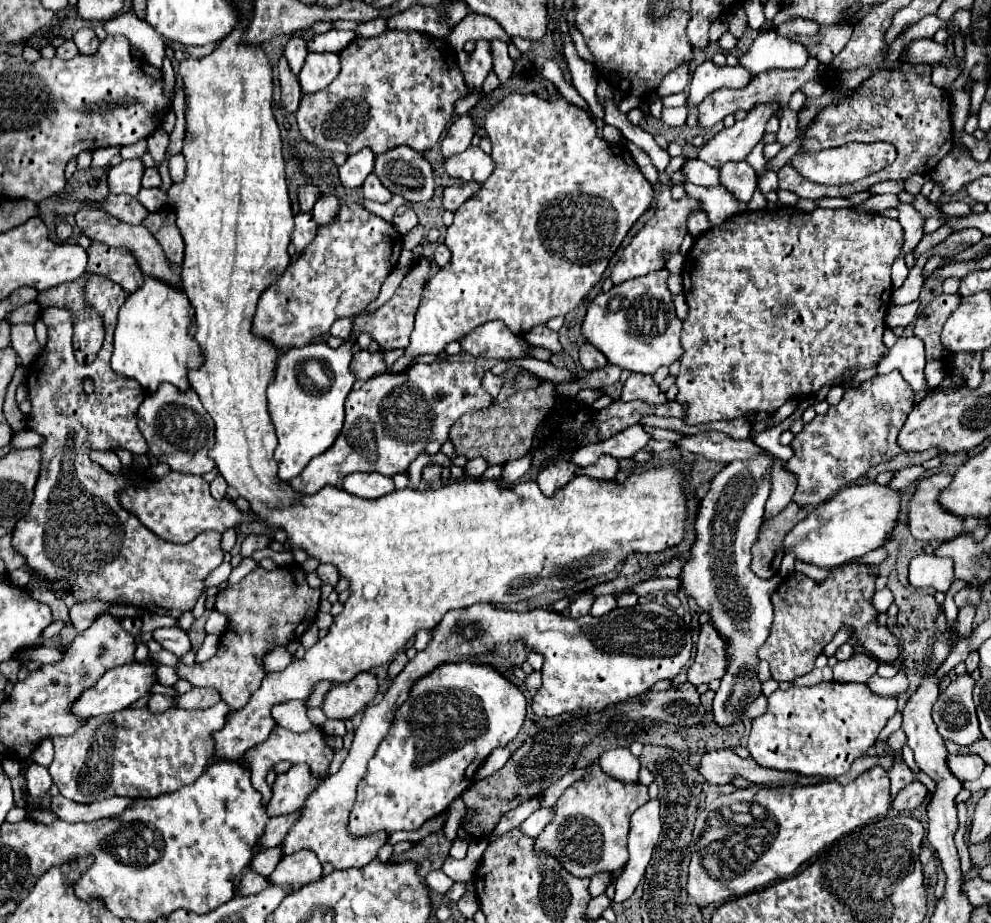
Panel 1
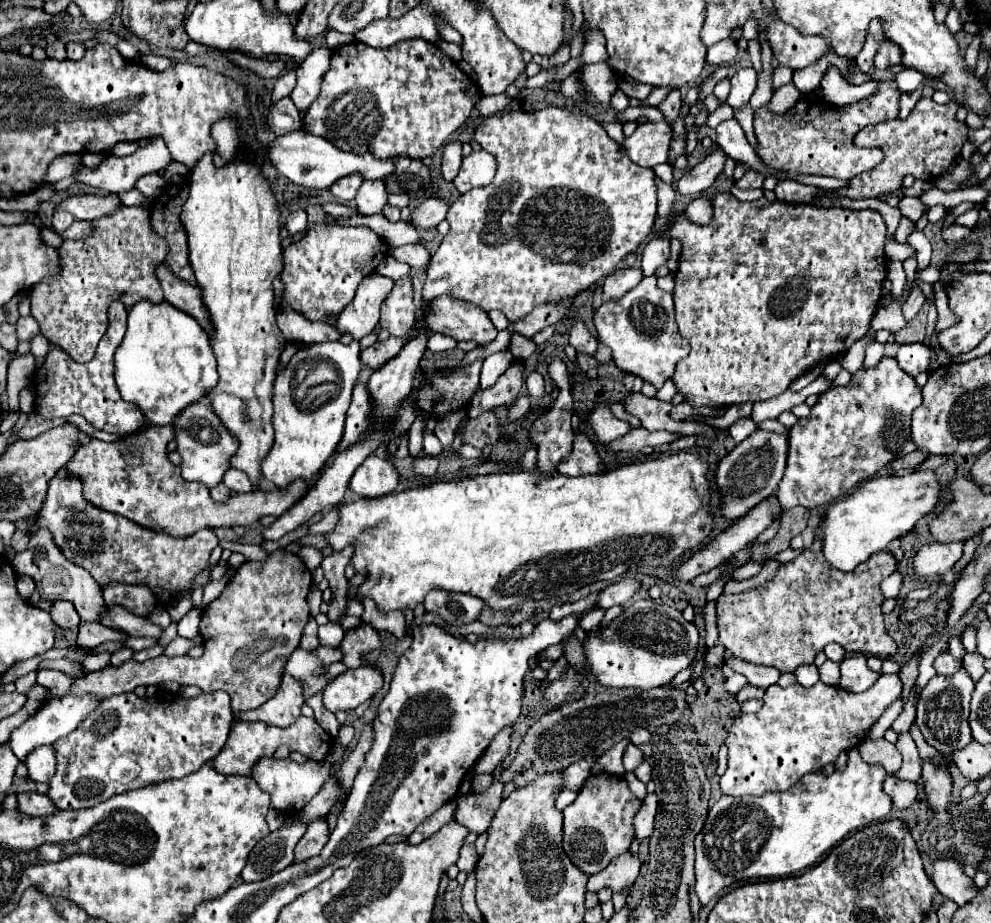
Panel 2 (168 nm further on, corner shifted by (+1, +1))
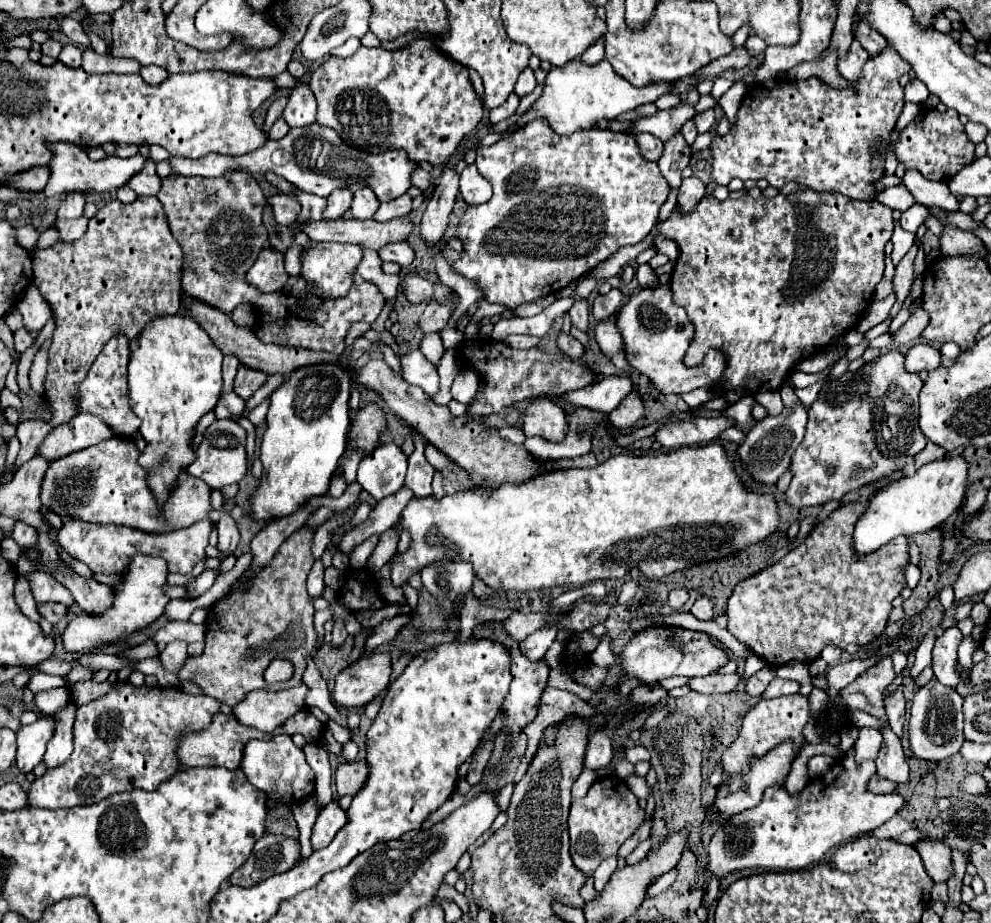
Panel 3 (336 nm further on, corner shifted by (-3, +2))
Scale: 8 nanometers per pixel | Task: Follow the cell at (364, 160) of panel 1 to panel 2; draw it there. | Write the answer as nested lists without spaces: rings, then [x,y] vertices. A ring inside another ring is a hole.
[[[352,174],[352,176],[340,178],[338,182],[334,182],[334,184],[330,186],[330,192],[332,192],[338,200],[348,202],[348,200],[352,200],[352,198],[356,196],[356,192],[358,192],[358,188],[360,188],[360,184],[362,184],[362,176]]]

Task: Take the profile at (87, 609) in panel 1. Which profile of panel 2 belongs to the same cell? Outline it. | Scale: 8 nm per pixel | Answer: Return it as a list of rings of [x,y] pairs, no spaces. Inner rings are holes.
[[[54,602],[50,610],[52,622],[60,628],[76,628],[80,624],[80,616],[76,614],[76,608],[72,602]]]

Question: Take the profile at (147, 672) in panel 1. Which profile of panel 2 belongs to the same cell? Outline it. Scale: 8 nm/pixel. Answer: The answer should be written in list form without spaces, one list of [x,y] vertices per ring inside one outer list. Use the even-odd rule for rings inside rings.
[[[68,694],[68,696],[60,696],[60,698],[50,700],[44,708],[40,708],[36,714],[32,714],[32,718],[30,718],[28,722],[20,724],[20,726],[10,734],[10,748],[12,748],[12,752],[16,754],[16,758],[18,758],[20,762],[24,762],[24,758],[26,758],[34,748],[38,748],[38,746],[42,746],[42,744],[54,744],[58,738],[62,738],[62,736],[70,734],[72,730],[76,730],[78,724],[98,706],[98,702],[100,702],[100,700],[94,698],[94,696],[90,696],[90,694],[80,696],[80,698]]]

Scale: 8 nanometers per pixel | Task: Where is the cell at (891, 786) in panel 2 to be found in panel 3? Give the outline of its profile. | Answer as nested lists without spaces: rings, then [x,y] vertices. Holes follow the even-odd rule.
[[[874,775],[868,783],[868,789],[872,793],[896,793],[898,791],[898,783],[894,781],[888,781],[888,779],[882,779],[880,775]]]

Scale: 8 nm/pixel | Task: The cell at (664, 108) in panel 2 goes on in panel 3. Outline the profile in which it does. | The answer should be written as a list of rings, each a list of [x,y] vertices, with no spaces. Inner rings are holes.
[[[682,133],[674,135],[664,143],[664,153],[658,161],[662,175],[668,179],[670,187],[680,187],[682,183],[682,169],[690,163],[690,145],[682,137]]]

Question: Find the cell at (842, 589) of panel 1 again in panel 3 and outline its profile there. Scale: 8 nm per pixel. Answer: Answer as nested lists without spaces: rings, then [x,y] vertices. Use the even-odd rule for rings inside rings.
[[[856,501],[838,507],[828,519],[824,519],[818,527],[810,531],[802,545],[794,547],[780,563],[774,567],[766,567],[758,575],[738,583],[728,599],[726,615],[728,615],[728,631],[744,643],[754,655],[762,657],[768,665],[780,667],[788,661],[804,661],[810,663],[820,657],[822,649],[828,643],[846,649],[850,643],[868,645],[872,643],[886,627],[888,615],[892,609],[892,601],[900,595],[904,587],[904,579],[900,569],[908,565],[908,541],[906,537],[898,537],[890,541],[884,549],[868,557],[852,557],[850,541],[852,541],[852,527],[860,517],[860,511],[868,507],[868,501]]]

